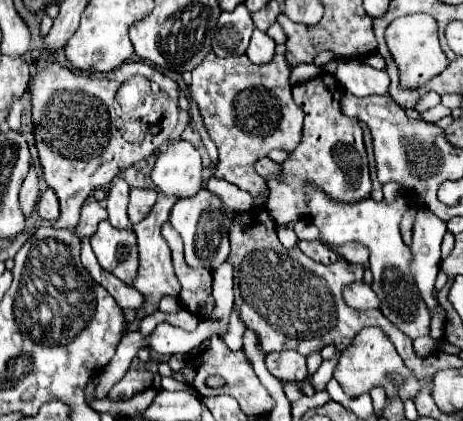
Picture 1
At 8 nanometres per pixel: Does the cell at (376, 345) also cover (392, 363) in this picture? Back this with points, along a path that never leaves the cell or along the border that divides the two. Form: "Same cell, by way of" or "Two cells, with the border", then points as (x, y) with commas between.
Same cell, by way of (384, 354)

